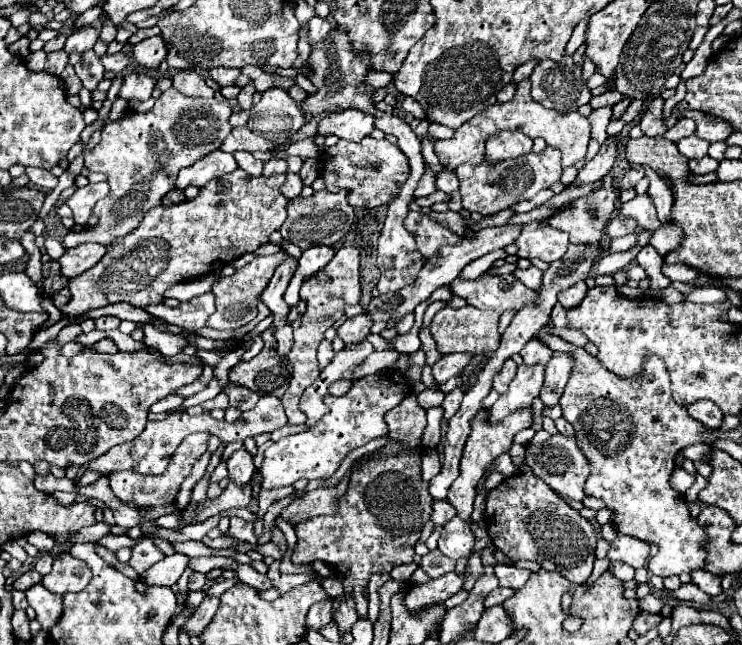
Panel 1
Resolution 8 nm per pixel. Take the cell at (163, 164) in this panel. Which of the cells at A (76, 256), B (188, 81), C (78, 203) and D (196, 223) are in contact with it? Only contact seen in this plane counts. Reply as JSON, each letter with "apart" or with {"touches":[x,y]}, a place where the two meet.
{"A":{"touches":[88,242]},"B":{"touches":[191,96]},"C":{"touches":[103,197]},"D":{"touches":[136,226]}}

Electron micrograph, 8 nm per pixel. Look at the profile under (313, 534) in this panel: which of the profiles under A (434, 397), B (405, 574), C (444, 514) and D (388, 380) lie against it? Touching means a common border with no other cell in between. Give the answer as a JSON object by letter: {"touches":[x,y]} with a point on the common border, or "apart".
{"A":{"touches":[420,404]},"B":{"touches":[399,565]},"C":{"touches":[431,508]},"D":{"touches":[390,410]}}

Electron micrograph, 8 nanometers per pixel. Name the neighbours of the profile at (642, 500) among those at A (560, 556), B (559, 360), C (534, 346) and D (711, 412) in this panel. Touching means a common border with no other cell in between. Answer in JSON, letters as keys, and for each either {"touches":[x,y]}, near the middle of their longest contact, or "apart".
{"A":"apart","B":{"touches":[570,372]},"C":{"touches":[544,343]},"D":{"touches":[695,419]}}

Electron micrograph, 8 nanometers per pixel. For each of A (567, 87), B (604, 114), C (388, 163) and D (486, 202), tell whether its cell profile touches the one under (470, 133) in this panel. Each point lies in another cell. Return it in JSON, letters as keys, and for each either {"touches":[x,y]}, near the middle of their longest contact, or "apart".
{"A":{"touches":[546,106]},"B":{"touches":[590,128]},"C":"apart","D":{"touches":[559,152]}}

